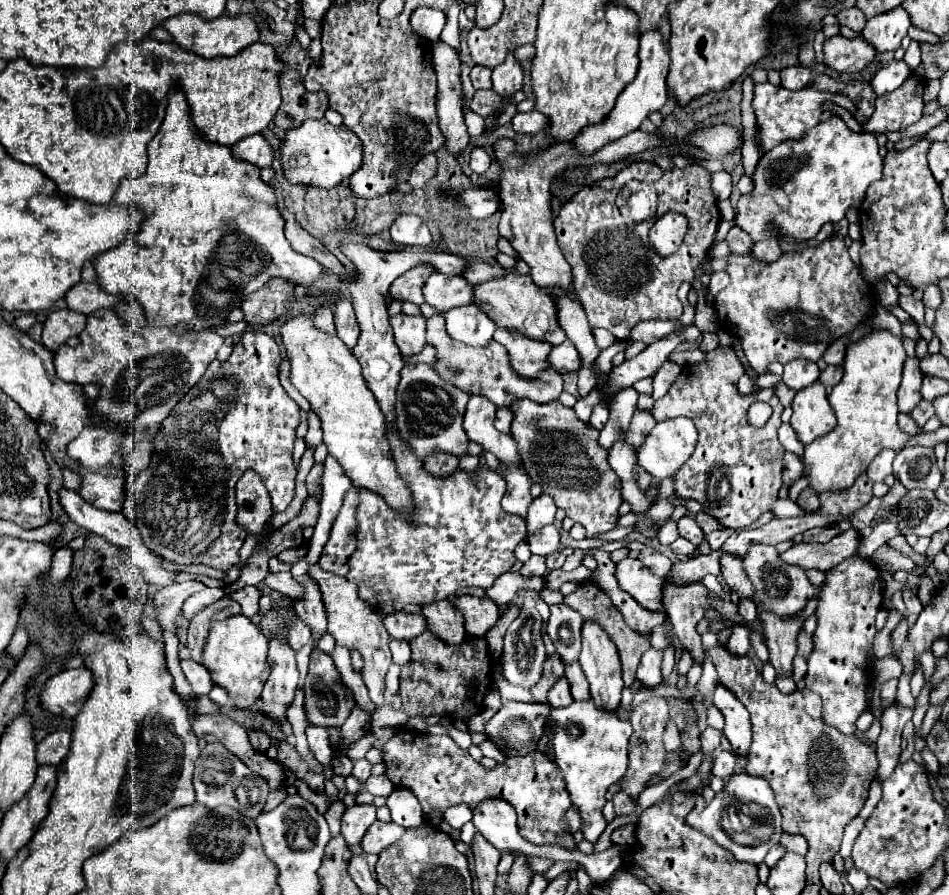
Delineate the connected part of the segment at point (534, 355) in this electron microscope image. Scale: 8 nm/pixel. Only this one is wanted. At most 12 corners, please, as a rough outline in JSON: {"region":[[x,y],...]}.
{"region":[[497,328],[519,376],[535,378],[551,368],[551,344]]}

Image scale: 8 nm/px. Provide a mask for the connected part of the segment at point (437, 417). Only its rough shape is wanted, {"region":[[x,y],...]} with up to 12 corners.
{"region":[[407,364],[397,428],[423,460],[467,452],[471,394]]}

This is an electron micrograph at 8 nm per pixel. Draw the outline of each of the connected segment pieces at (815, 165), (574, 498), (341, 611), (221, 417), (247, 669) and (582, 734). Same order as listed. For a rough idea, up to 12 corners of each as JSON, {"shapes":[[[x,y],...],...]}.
{"shapes":[[[841,116],[761,156],[735,224],[789,242],[882,178],[875,134]],[[559,400],[511,402],[523,468],[587,538],[617,528],[599,430]],[[323,572],[317,580],[327,632],[357,650],[375,706],[391,664],[383,620],[357,586]],[[249,330],[127,478],[125,516],[175,564],[239,562],[235,484],[295,494],[299,406]],[[247,616],[211,622],[201,664],[237,708],[259,700],[269,638]],[[593,700],[551,712],[551,746],[581,832],[607,826],[627,772],[629,720]]]}

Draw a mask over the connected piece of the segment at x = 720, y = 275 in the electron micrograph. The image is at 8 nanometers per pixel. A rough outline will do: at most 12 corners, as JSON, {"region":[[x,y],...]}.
{"region":[[727,270],[711,276],[709,294],[717,294],[729,284]]}

